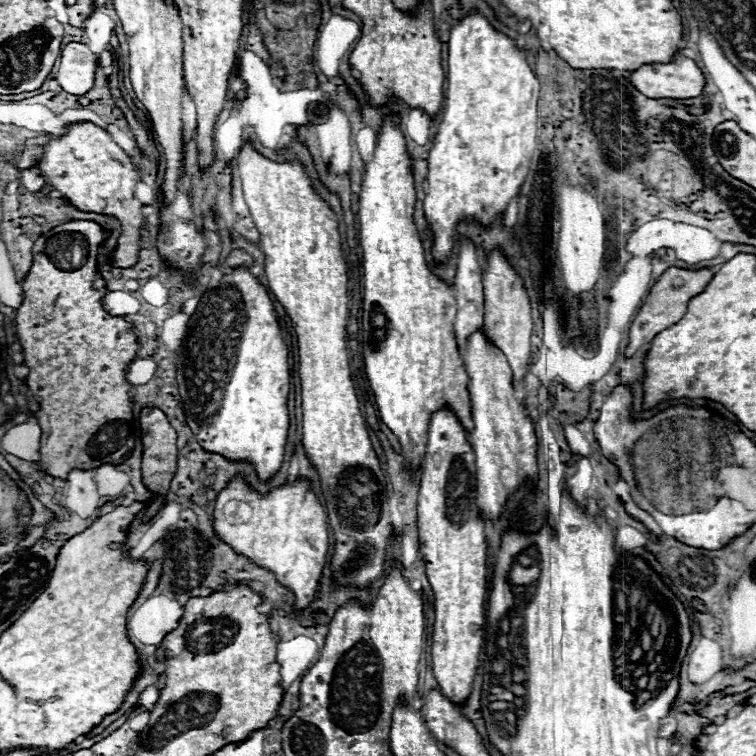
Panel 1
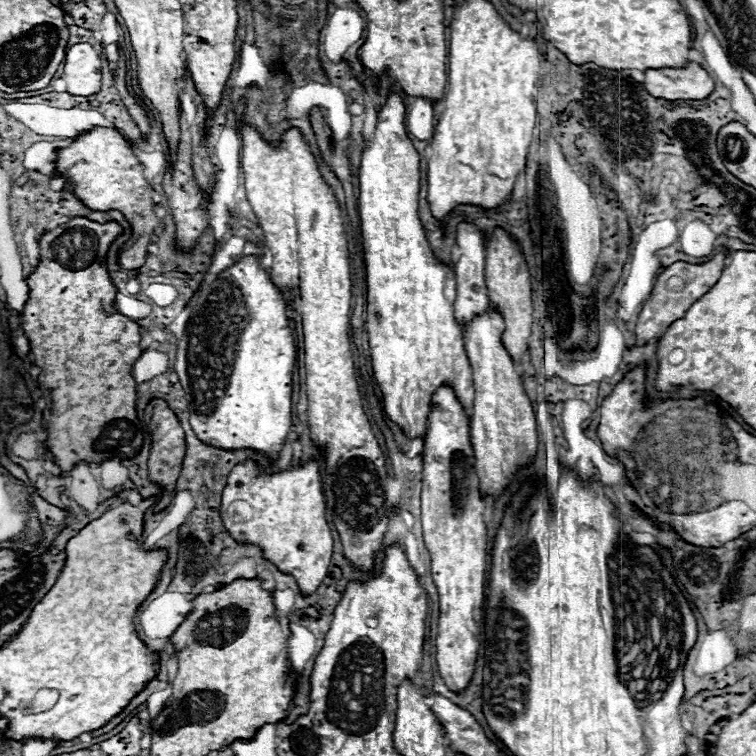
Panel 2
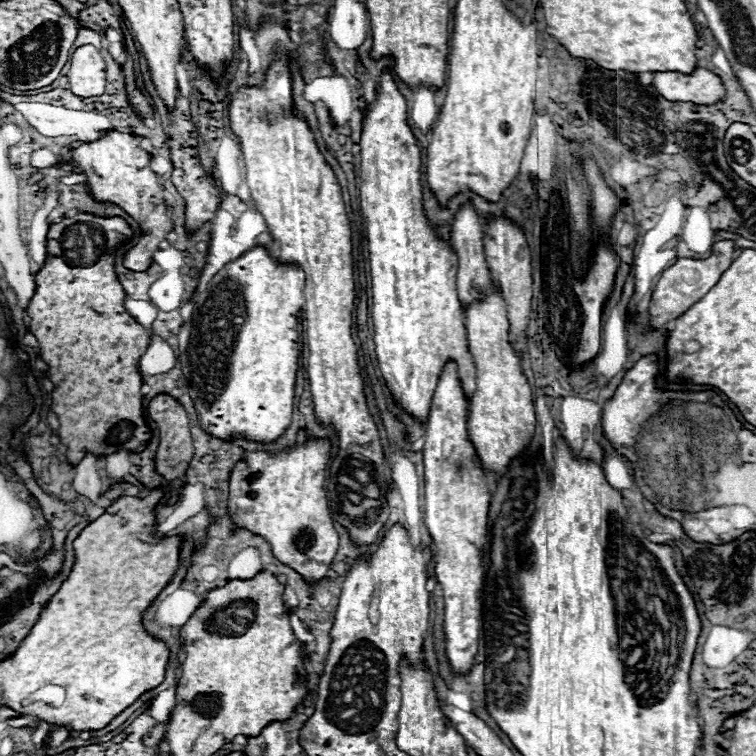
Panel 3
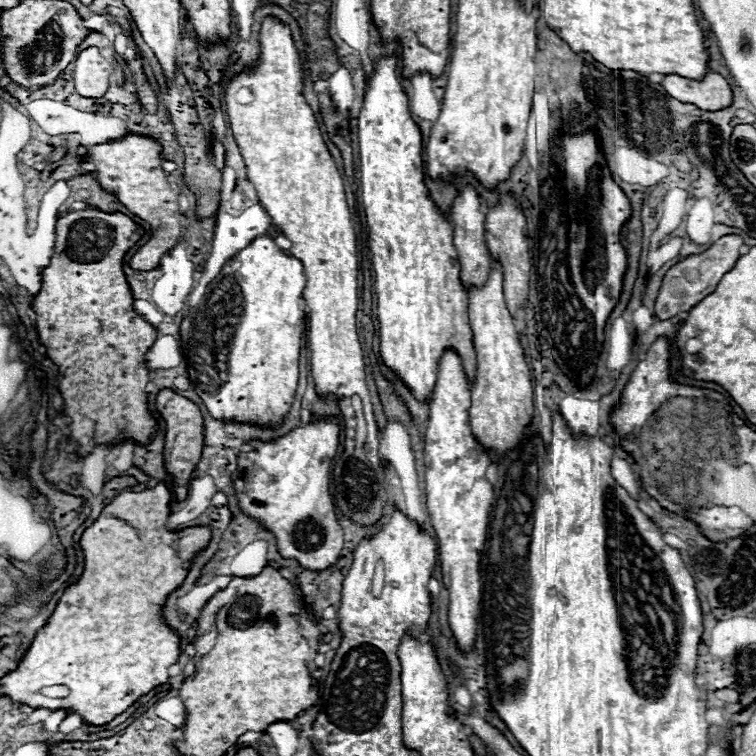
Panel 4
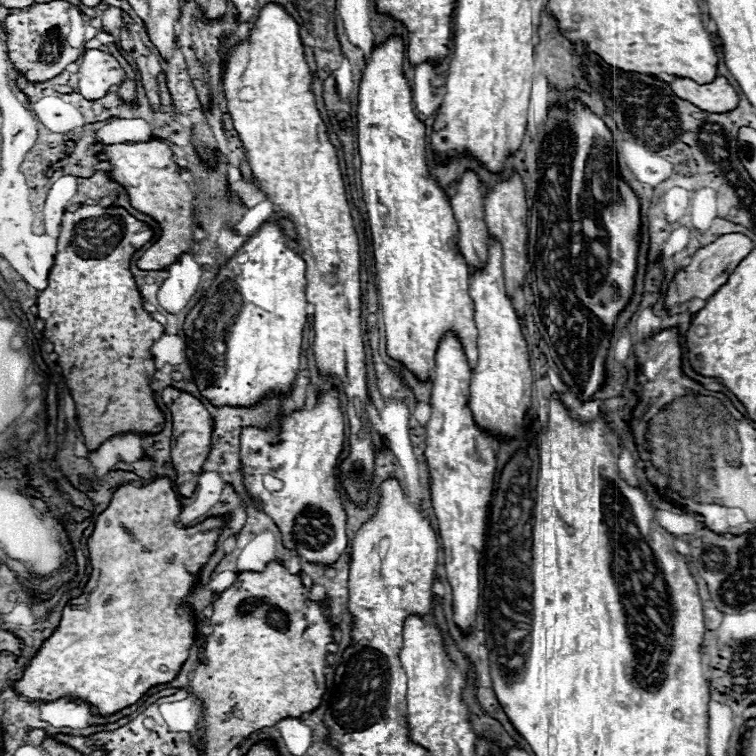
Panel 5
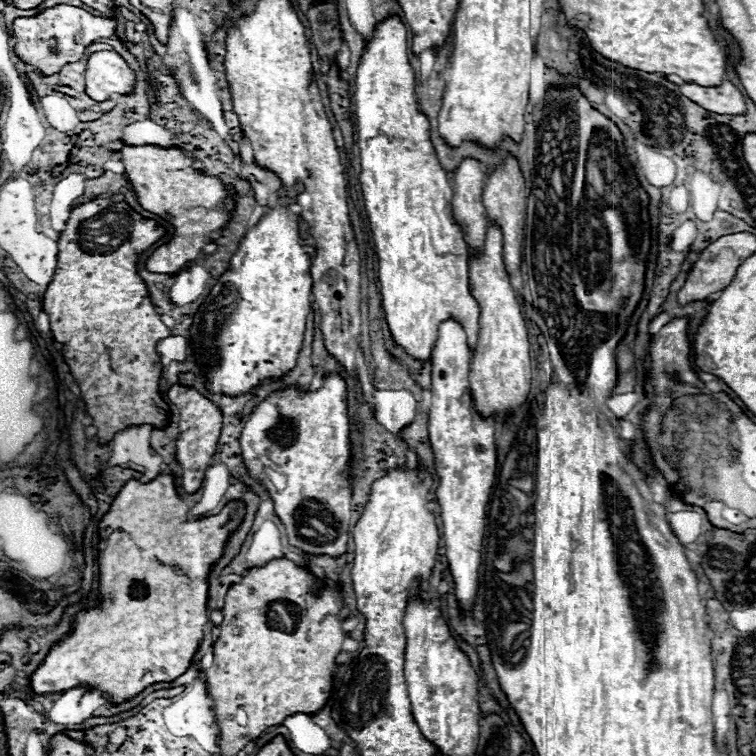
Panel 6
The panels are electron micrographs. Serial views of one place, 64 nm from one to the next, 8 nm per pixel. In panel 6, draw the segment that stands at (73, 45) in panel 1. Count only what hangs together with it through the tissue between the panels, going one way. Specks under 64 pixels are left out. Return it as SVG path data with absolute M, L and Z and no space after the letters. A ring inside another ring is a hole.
M114 50L94 52L86 62L84 86L92 100L102 102L112 94L130 92L134 86L134 72Z

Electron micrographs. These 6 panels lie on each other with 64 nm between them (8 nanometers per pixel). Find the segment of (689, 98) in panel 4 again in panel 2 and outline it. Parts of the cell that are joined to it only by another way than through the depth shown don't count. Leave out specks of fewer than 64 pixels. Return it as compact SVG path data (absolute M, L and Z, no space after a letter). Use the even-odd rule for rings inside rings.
M688 62L684 68L644 70L642 86L650 96L664 100L702 100L714 90L714 80L700 64Z

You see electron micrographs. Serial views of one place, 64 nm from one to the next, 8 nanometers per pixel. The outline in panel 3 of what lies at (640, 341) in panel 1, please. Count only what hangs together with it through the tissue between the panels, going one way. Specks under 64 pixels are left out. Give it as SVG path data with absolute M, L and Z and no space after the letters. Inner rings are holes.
M720 240L712 246L712 252L706 260L692 260L692 258L680 258L676 264L666 268L652 292L650 306L648 306L648 328L650 330L662 330L664 324L670 320L676 320L680 314L684 314L692 304L696 304L712 286L718 284L720 276L730 268L734 260L734 242L732 240Z

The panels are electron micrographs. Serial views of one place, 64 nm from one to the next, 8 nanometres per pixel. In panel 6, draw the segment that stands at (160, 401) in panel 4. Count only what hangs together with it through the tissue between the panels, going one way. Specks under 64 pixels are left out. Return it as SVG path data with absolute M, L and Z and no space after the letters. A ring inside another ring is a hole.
M174 384L164 394L166 394L166 400L176 404L178 410L180 410L180 422L178 422L180 436L178 436L178 442L176 442L176 462L182 468L180 486L182 486L184 492L192 494L202 486L204 472L208 470L210 458L214 456L218 434L220 434L220 428L222 428L222 414L218 412L218 408L208 398L204 398L200 392L196 392L192 388Z

